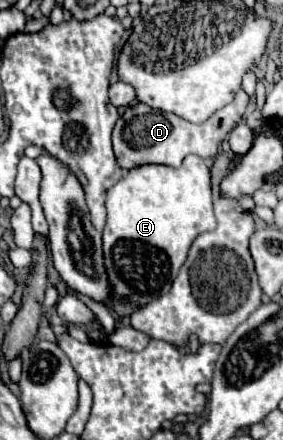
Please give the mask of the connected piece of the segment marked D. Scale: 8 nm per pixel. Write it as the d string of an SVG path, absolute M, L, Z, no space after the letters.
M240 90L228 106L214 112L204 124L192 124L172 112L160 112L150 108L148 104L134 102L132 106L126 106L124 114L118 118L112 130L114 156L124 170L132 170L144 164L164 164L178 168L188 154L196 154L200 158L216 158L222 140L238 122L242 122L246 108L248 96Z

